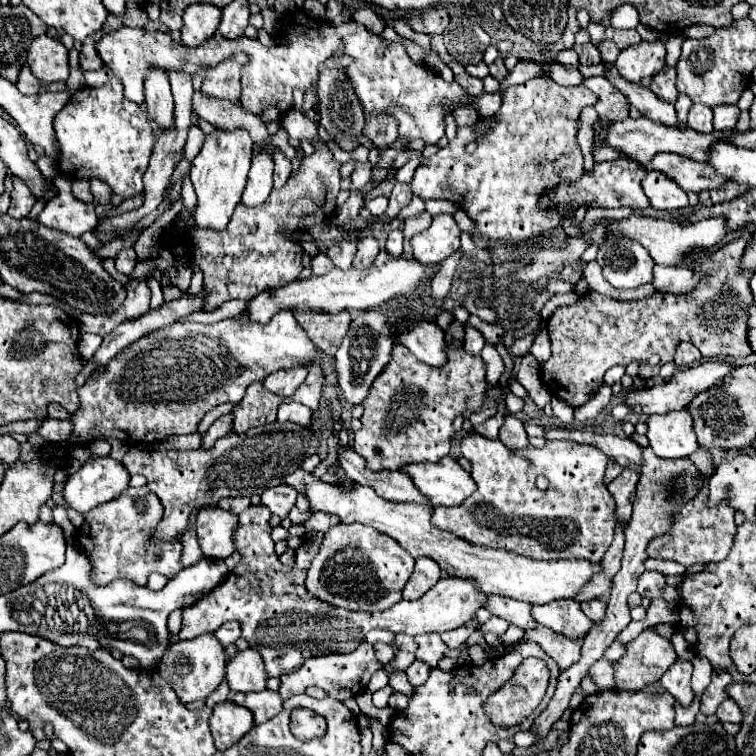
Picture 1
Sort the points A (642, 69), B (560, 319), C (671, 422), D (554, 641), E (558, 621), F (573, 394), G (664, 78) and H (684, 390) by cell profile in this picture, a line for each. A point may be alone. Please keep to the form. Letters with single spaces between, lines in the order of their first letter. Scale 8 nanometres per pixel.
A
B F
C
D
E
G
H

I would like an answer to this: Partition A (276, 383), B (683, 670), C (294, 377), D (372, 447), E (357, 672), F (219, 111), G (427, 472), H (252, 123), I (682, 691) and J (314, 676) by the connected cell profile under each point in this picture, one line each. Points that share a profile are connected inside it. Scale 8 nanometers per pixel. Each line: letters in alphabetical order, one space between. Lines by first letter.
A C
B I
D
E J
F H
G

